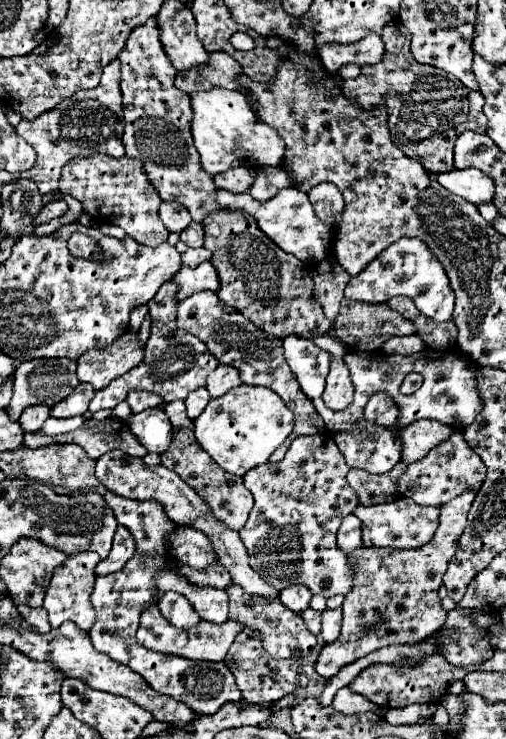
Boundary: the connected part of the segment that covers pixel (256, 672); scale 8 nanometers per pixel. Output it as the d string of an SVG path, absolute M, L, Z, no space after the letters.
M245 627L237 635L235 643L231 645L231 649L225 657L225 663L227 663L229 671L235 675L237 687L247 703L273 703L273 701L295 691L299 661L279 661L279 659L269 657L265 653L261 639L259 639L259 633L255 629Z

